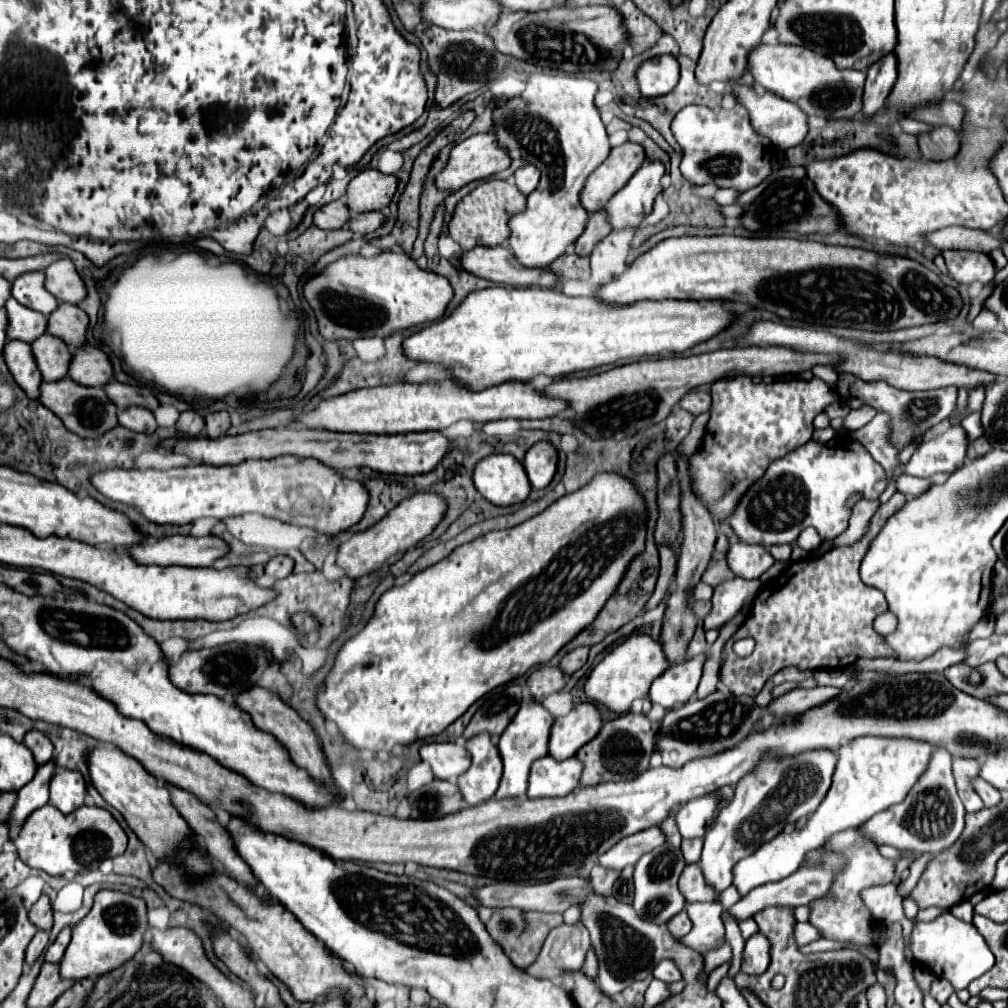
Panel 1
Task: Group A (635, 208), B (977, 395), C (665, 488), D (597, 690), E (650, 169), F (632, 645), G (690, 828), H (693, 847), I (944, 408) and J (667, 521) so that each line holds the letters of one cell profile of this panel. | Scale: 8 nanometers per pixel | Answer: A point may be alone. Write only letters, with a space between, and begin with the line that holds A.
A E
B
C J
D F
G
H
I

